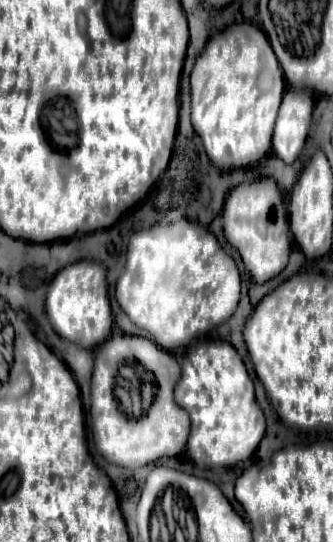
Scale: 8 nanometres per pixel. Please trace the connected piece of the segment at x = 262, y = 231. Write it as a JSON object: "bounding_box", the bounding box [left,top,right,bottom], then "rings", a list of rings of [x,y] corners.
{"bounding_box":[224,177,290,283],"rings":[[[260,177],[250,183],[236,185],[224,203],[224,235],[232,247],[240,251],[244,267],[256,283],[276,277],[288,263],[290,229],[282,193],[272,177]]]}

